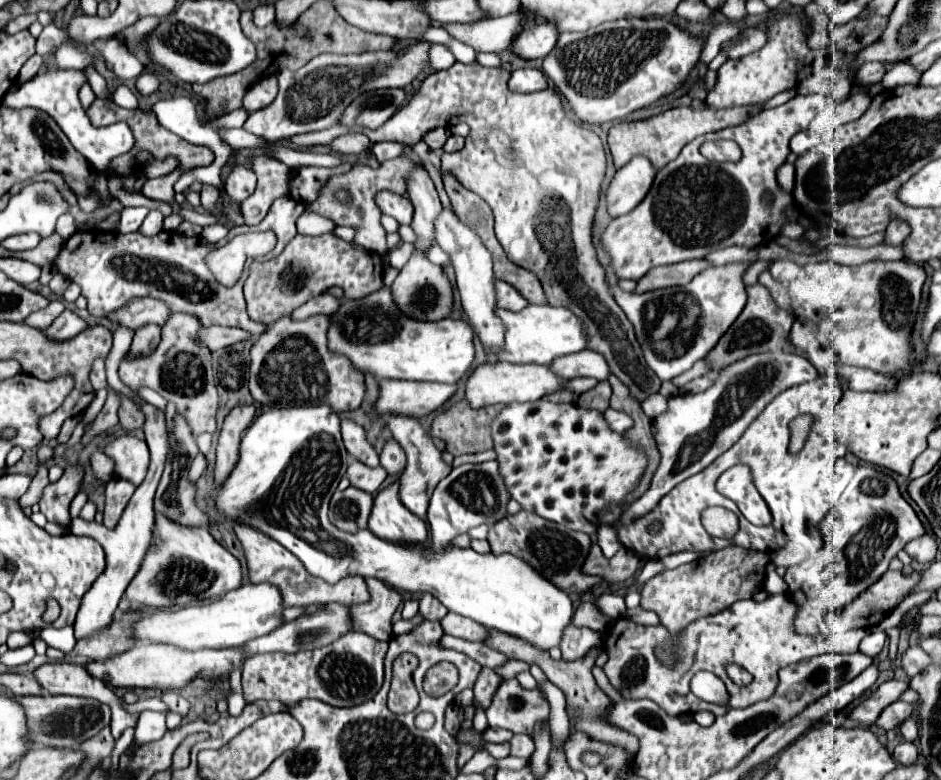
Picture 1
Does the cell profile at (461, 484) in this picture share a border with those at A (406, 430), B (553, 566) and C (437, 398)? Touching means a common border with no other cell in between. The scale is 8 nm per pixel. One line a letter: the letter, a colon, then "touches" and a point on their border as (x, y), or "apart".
A: touches (433, 491)
B: touches (498, 520)
C: apart

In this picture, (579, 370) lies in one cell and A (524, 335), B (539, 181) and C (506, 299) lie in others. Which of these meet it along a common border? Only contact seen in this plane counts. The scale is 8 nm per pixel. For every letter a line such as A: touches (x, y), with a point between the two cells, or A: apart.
A: touches (567, 355)
B: touches (603, 356)
C: apart

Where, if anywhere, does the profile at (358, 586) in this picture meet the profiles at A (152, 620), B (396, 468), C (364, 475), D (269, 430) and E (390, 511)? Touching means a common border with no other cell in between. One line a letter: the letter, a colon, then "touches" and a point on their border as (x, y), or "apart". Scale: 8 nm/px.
A: touches (276, 587)
B: apart
C: apart
D: touches (296, 555)
E: apart

